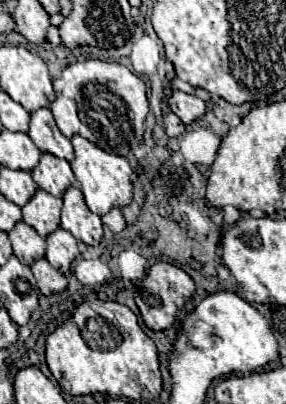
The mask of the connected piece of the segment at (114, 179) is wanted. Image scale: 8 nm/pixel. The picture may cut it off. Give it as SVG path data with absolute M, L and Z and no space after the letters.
M74 136L72 146L74 146L74 154L76 154L72 160L72 170L76 174L76 180L80 182L80 190L86 198L88 208L94 214L102 216L114 206L122 208L122 206L130 204L130 200L132 200L132 180L130 180L132 166L128 162L128 158L106 152L82 136Z

